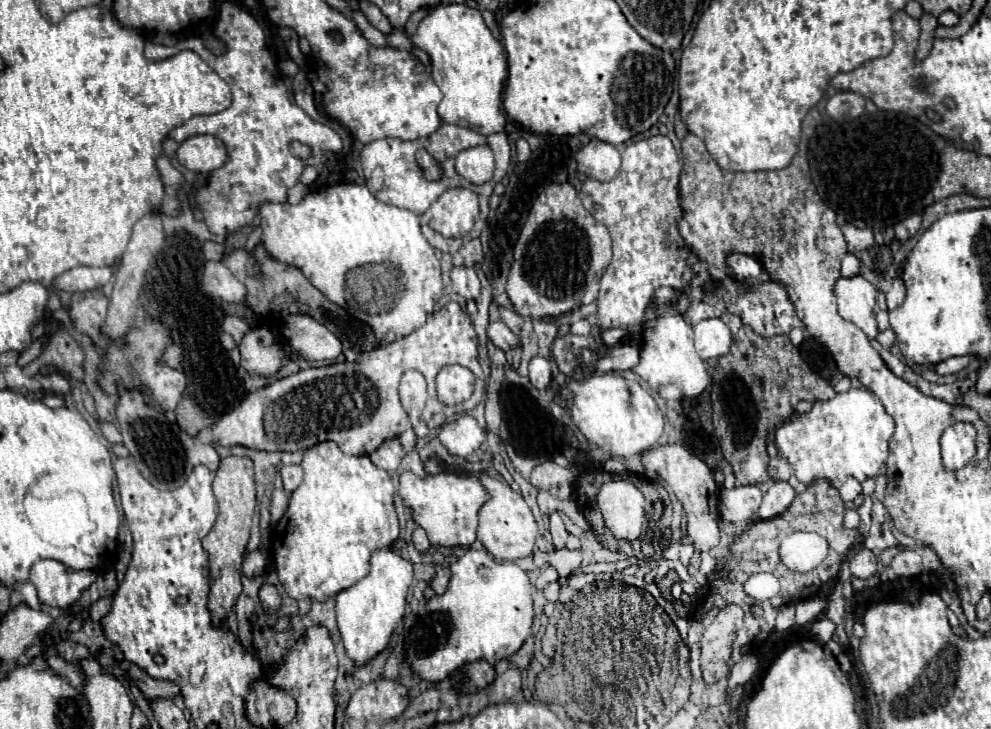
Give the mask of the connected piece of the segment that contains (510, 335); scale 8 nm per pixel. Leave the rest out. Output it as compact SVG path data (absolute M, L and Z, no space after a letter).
M490 322L488 324L488 338L494 346L498 346L504 352L520 346L520 336L514 334L504 322Z

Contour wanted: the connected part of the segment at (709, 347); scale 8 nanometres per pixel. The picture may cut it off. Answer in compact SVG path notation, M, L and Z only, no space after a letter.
M710 318L702 320L694 326L694 342L696 342L696 352L700 354L702 360L708 358L720 358L730 352L732 346L732 334L730 328L720 320L720 318Z

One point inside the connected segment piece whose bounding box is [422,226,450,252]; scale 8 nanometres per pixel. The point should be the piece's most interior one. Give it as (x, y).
(438, 242)

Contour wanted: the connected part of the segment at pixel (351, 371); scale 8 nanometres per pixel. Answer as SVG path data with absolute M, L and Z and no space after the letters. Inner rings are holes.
M456 302L434 312L428 322L412 334L364 352L352 364L340 362L324 368L306 368L248 394L234 412L224 414L212 426L212 438L222 446L242 444L268 452L294 452L324 440L334 440L346 454L372 454L384 440L396 438L410 428L410 418L398 398L398 384L406 370L422 372L428 382L430 398L422 410L422 420L430 430L440 428L452 416L468 412L484 400L486 382L478 362L478 338L470 316ZM446 364L460 364L476 374L476 390L466 404L444 406L436 400L434 378Z

